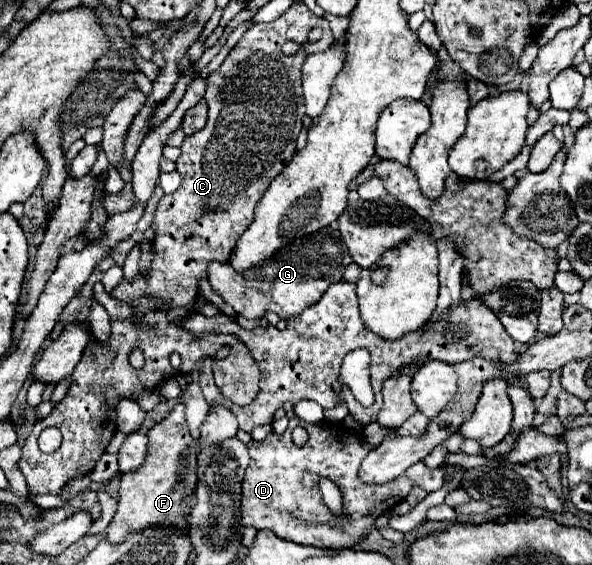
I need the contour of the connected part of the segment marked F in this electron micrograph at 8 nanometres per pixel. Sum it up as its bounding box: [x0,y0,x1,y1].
[105,403,197,543]

